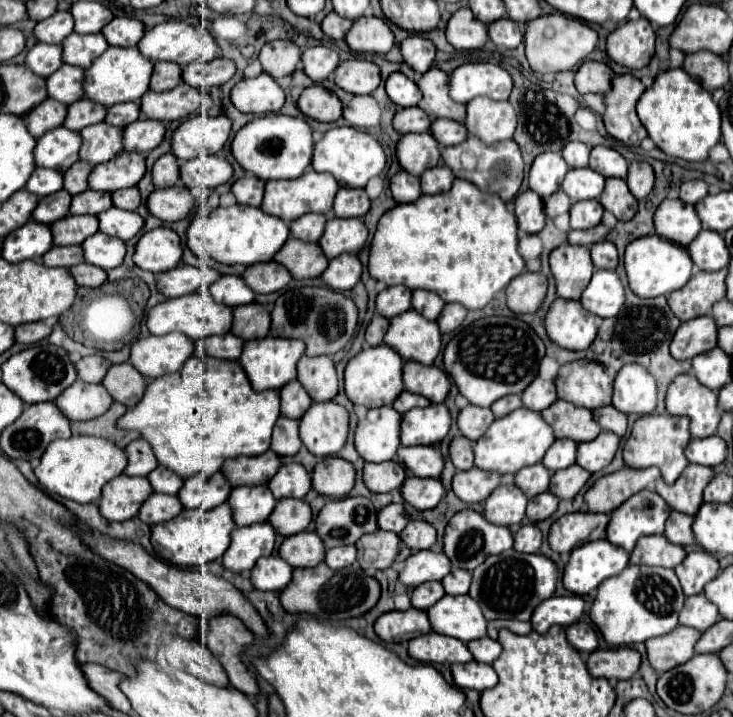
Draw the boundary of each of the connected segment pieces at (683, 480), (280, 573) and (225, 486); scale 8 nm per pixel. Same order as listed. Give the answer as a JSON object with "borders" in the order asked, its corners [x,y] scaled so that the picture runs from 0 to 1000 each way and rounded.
{"borders":[[[[937,649],[935,657],[929,660],[929,665],[918,674],[918,676],[910,676],[905,668],[896,668],[894,671],[894,685],[907,696],[907,702],[921,710],[921,713],[929,713],[929,715],[937,715],[937,718],[948,718],[959,702],[959,682],[965,679],[965,674],[973,668],[973,654],[970,651],[959,651],[959,649]]],[[[356,777],[342,794],[342,816],[353,824],[383,824],[397,808],[400,791],[383,777]]],[[[296,660],[288,662],[282,671],[277,671],[277,665],[271,662],[252,668],[241,693],[252,710],[291,710],[307,702],[312,688],[315,688],[315,676],[302,660]]]]}

